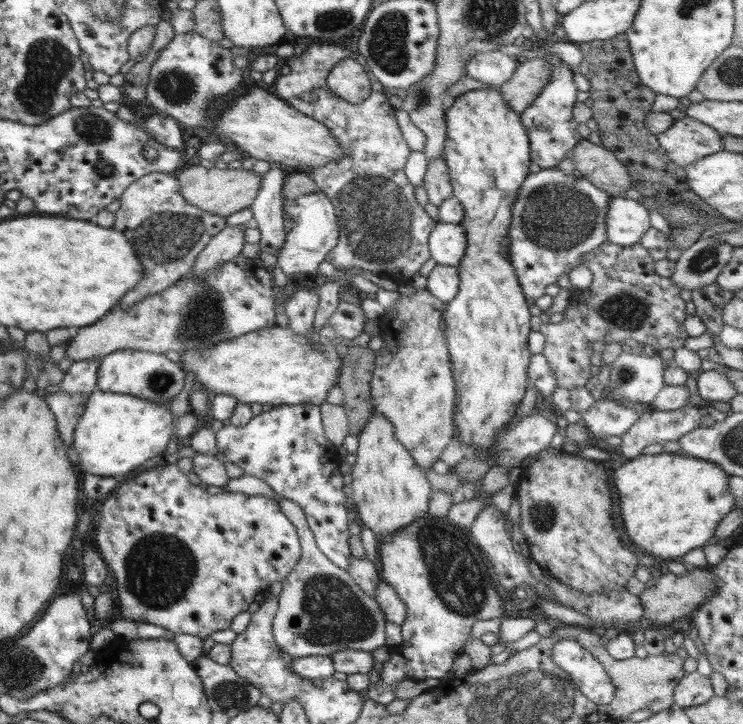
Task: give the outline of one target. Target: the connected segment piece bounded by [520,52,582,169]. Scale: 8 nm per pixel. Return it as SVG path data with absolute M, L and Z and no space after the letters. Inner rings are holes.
M552 52L544 54L543 58L550 64L550 72L552 72L550 79L536 101L520 116L529 136L531 162L538 164L542 169L550 169L565 158L566 154L582 139L582 136L578 133L579 123L573 117L573 107L577 102L578 93L577 86L572 79L575 74L574 69Z

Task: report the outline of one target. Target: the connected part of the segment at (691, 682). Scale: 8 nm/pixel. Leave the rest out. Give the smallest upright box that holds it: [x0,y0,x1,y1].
[673,670,714,708]

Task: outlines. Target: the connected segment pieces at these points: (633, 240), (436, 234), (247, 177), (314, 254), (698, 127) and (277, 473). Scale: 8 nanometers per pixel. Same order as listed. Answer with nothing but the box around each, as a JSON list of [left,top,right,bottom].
[[606,196,651,246],[429,222,467,267],[176,165,262,216],[277,187,338,282],[657,115,724,168],[215,404,351,568]]

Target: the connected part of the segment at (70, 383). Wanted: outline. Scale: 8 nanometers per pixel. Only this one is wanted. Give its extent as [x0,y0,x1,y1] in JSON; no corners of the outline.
[56,357,100,398]

